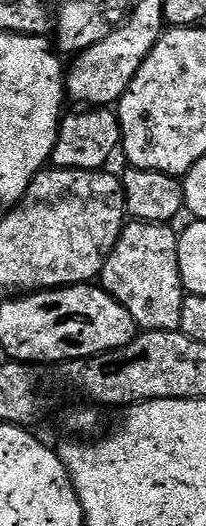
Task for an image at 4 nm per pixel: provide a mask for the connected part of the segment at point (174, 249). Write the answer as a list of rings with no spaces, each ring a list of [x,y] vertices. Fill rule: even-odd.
[[[128,220],[124,224],[121,235],[113,247],[113,251],[105,259],[101,274],[101,288],[108,293],[129,315],[133,315],[136,326],[140,330],[175,331],[181,323],[181,307],[185,290],[182,283],[181,271],[178,267],[178,232],[171,230],[170,224],[158,225],[148,221]]]

